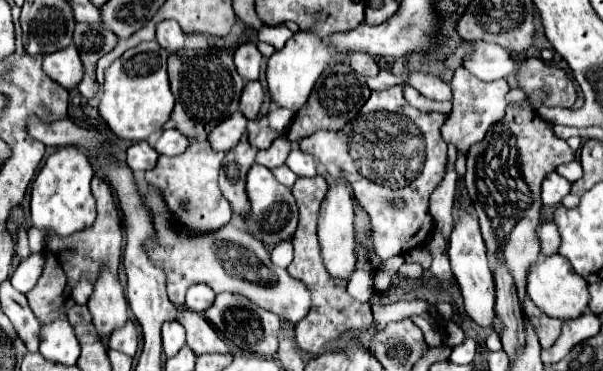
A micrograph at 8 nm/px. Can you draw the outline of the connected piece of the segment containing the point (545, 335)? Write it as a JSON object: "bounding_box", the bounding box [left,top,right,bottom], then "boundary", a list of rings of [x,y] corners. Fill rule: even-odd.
{"bounding_box":[524,297,562,349],"boundary":[[[528,297],[524,299],[524,313],[526,313],[524,317],[534,327],[538,339],[544,341],[544,349],[550,349],[556,343],[558,335],[560,335],[562,321],[560,319],[554,319],[554,317],[548,317],[546,313],[542,313]]]}

